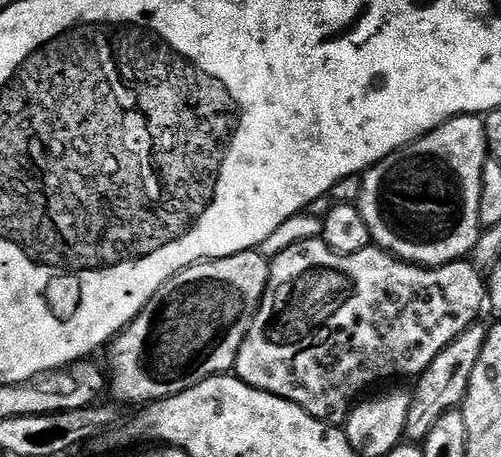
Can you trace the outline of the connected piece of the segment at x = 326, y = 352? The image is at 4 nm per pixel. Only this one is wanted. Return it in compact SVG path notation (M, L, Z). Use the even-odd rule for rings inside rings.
M322 238L299 240L288 248L283 248L274 257L270 257L271 273L267 279L266 299L275 300L265 310L267 314L259 316L251 324L247 337L237 344L239 353L235 359L234 375L257 390L265 390L274 396L285 398L301 406L313 418L324 420L326 424L339 426L346 421L353 405L360 399L362 388L375 384L378 380L387 380L390 376L418 377L430 364L454 342L464 330L480 319L479 311L485 308L485 276L478 272L470 259L455 260L452 264L442 264L439 268L425 268L417 264L408 264L390 251L382 252L378 246L357 250L357 254L337 254Z

